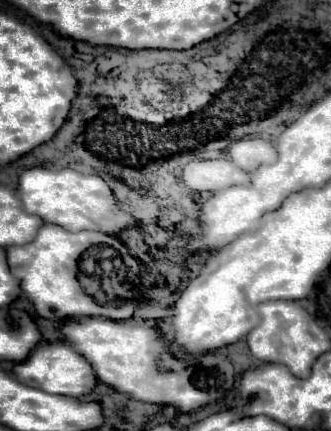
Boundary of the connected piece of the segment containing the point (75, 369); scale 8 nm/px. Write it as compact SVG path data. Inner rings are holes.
M64 341L36 345L32 349L30 357L26 361L22 361L22 363L16 363L12 371L14 371L16 379L22 381L24 385L30 385L34 389L42 389L42 391L54 393L54 395L82 397L82 395L88 395L96 385L96 377L92 375L92 367L88 365L88 361L82 355L78 355Z

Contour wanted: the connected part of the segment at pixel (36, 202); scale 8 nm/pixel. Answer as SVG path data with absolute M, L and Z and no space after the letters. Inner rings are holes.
M32 167L26 169L18 179L20 199L28 213L42 217L44 223L62 225L70 231L100 231L108 235L116 235L126 229L134 219L116 207L112 191L108 189L106 181L98 175L82 175L72 169L46 169L46 167Z

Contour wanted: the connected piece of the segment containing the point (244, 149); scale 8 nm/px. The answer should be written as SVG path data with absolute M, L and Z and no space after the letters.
M262 139L234 141L228 151L230 151L230 159L246 171L252 171L254 167L262 163L276 161L276 149L268 141L262 141Z

